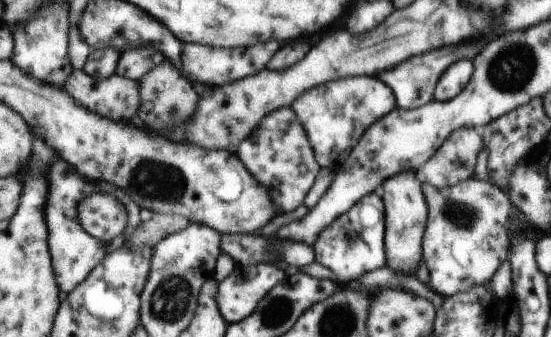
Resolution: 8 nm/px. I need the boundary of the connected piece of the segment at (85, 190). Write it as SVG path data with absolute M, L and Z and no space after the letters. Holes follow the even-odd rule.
M56 160L52 168L48 168L48 200L46 200L46 222L48 222L48 236L52 236L52 265L56 264L56 280L60 280L60 290L62 292L72 292L81 283L87 281L96 264L103 261L111 251L117 250L127 243L128 238L135 234L136 228L142 223L140 218L139 204L136 201L129 200L120 188L114 184L88 184L82 178L70 170L70 166L64 160ZM94 192L104 192L104 194L118 195L122 198L122 205L126 208L128 214L128 224L122 234L116 236L113 240L102 242L94 236L90 236L80 220L78 220L78 204L80 200L92 196Z

